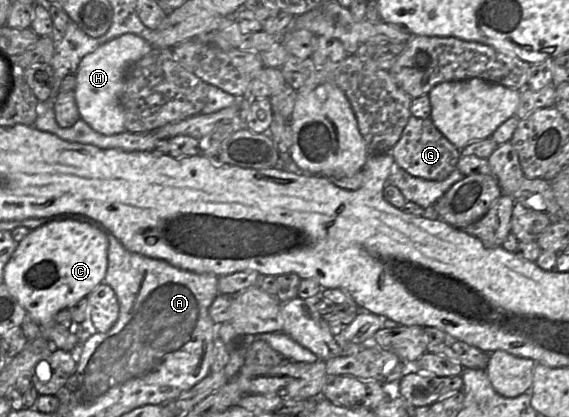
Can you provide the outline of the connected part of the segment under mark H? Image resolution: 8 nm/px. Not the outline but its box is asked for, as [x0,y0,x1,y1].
[73,33,153,135]

